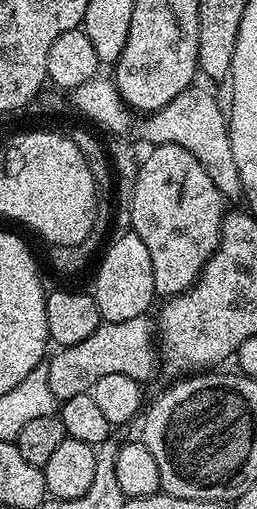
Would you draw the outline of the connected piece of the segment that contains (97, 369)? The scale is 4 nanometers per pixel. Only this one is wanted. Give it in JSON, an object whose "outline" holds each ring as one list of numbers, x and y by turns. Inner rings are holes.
{"outline":[[148,315,121,322,104,321,96,328,94,335,82,339,82,343,65,345,57,348,55,352,47,358,46,364,50,375,50,391,54,391,57,402,89,392,94,383,102,379,102,375,130,375,130,379,147,383,156,369,156,363,158,365,154,321]]}

